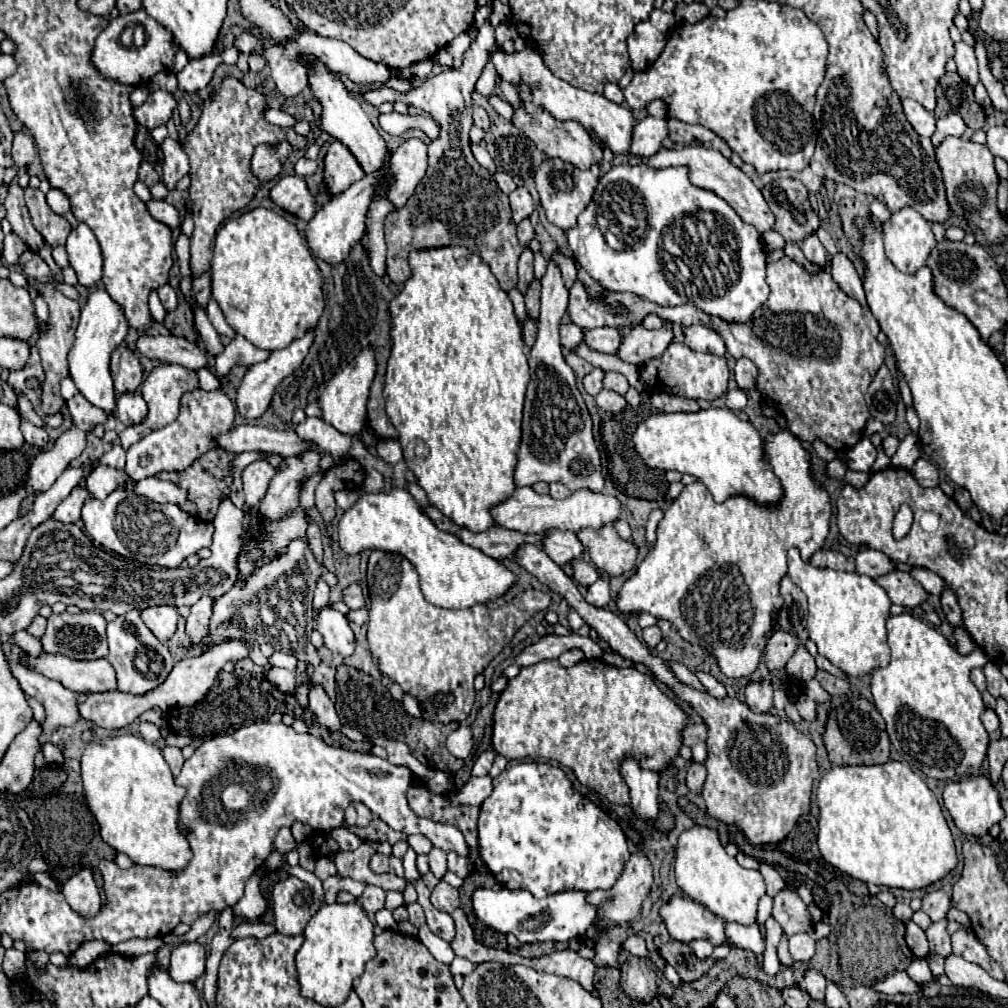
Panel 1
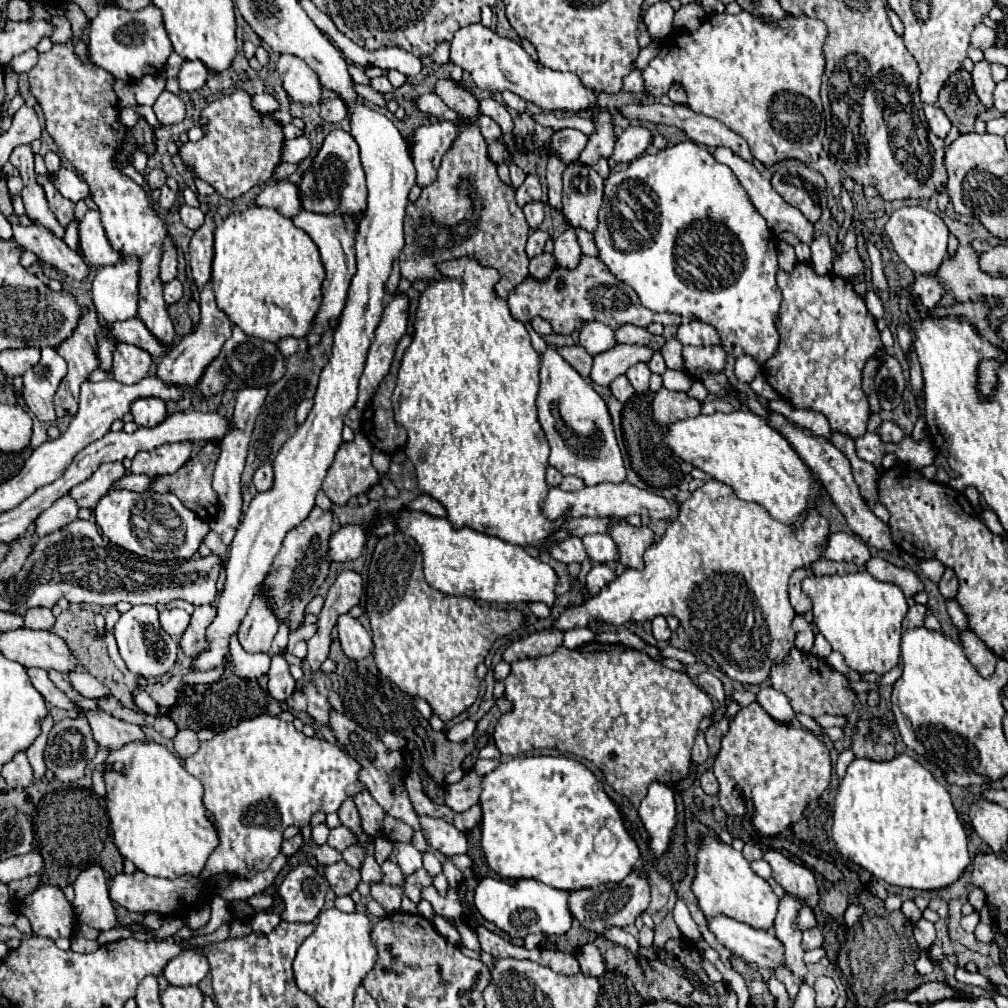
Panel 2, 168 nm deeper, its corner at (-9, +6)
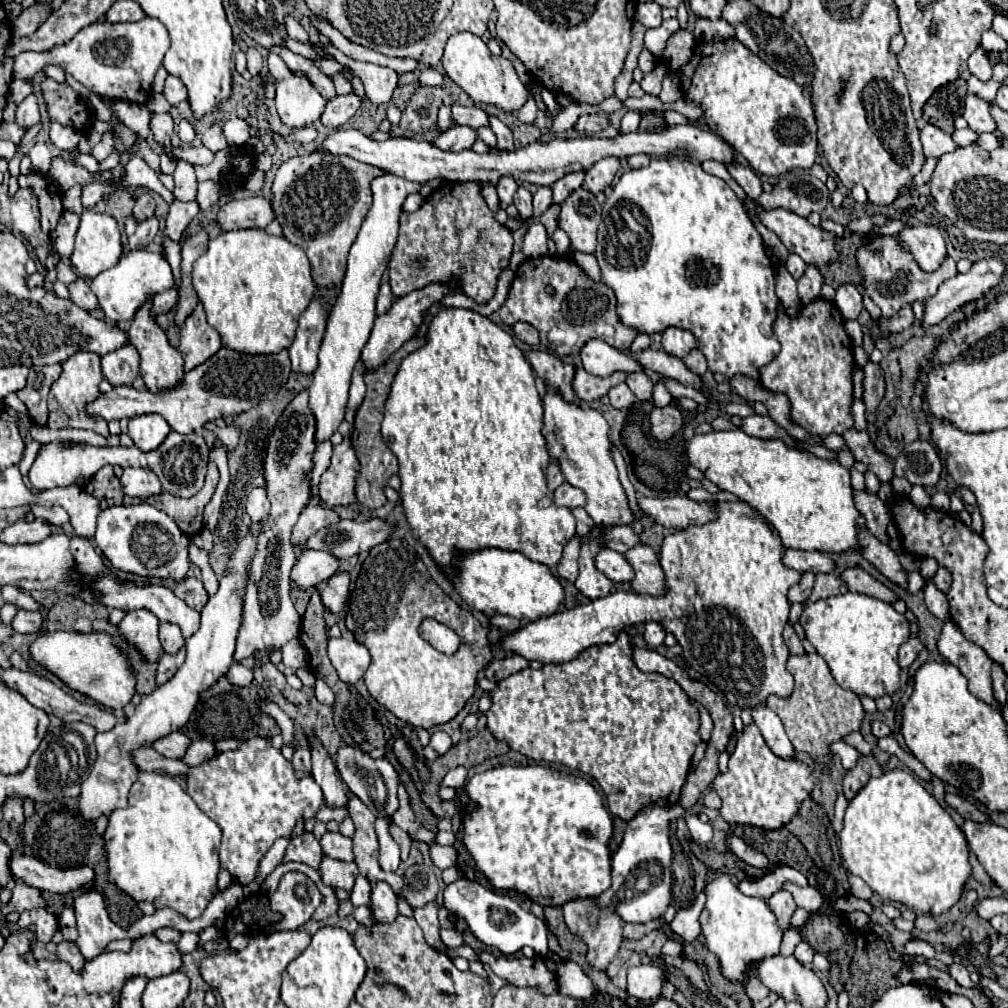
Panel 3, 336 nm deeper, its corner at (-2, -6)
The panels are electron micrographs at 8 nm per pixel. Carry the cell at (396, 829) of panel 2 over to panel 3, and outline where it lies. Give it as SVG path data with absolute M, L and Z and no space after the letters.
M389 826L389 830L391 830L391 834L393 834L393 838L395 838L395 842L399 844L399 848L401 848L401 860L407 860L407 856L409 856L409 848L411 848L411 838L409 838L409 834L405 834L399 826Z

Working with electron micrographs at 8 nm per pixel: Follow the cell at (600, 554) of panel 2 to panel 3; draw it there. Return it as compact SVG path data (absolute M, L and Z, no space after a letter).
M601 550L597 556L597 568L611 578L613 582L631 582L633 580L633 566L627 562L627 558L615 550Z

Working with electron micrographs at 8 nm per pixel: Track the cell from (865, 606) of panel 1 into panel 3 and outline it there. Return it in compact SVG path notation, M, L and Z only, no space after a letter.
M847 592L815 604L807 604L801 614L801 626L807 640L825 658L835 682L873 700L893 696L899 690L899 646L909 640L909 622L903 614L895 612L891 604L865 594Z

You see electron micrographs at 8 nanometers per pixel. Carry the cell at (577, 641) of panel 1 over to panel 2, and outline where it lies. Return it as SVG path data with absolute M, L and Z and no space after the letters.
M550 628L550 630L534 632L528 638L518 640L510 648L506 648L504 660L506 662L514 662L514 660L520 660L520 658L552 654L558 646L562 646L562 642L564 642L564 632L562 630Z

